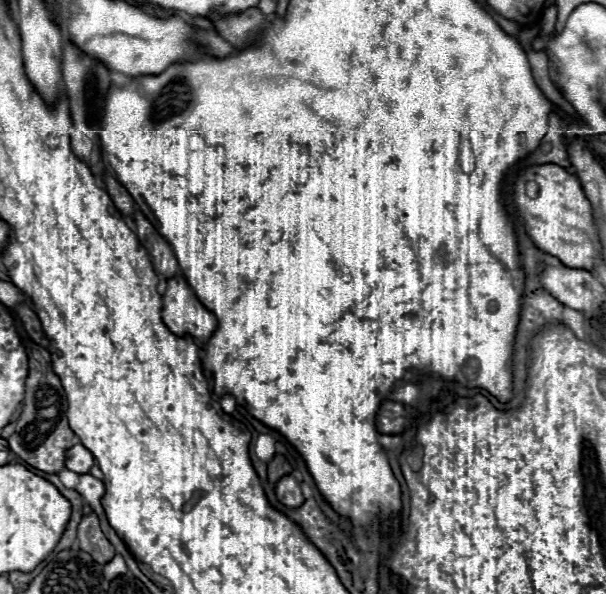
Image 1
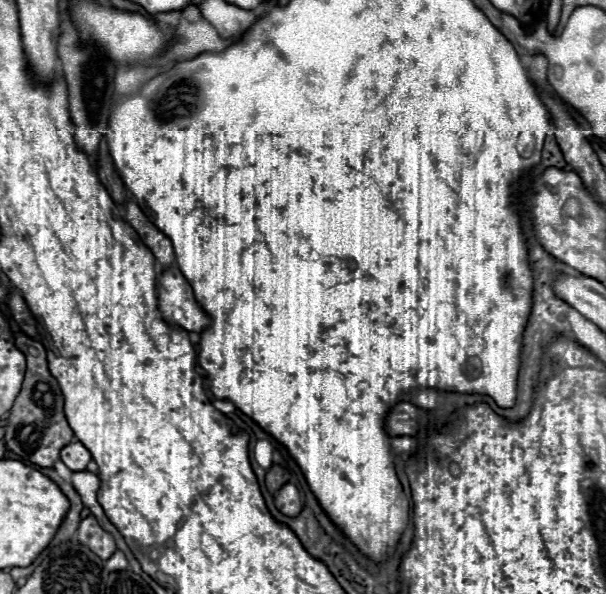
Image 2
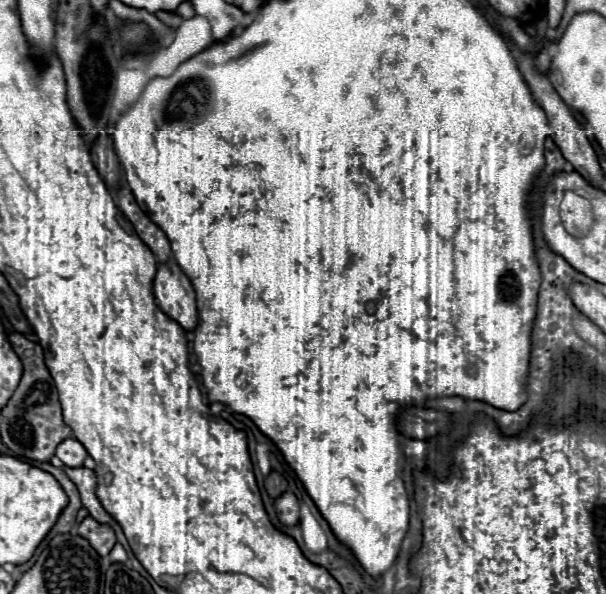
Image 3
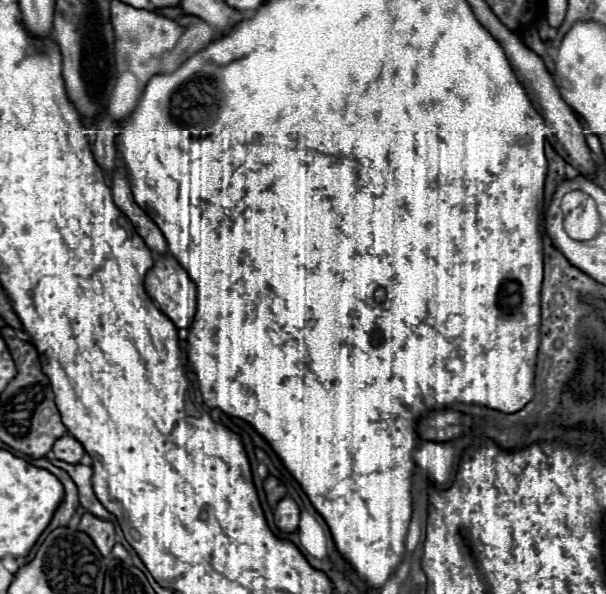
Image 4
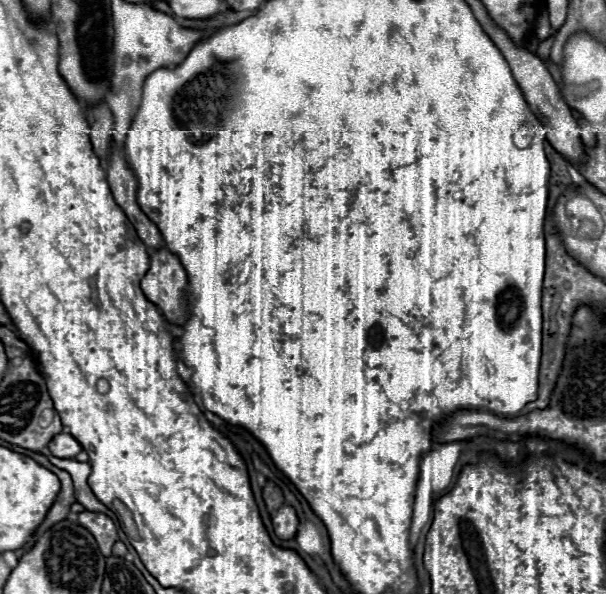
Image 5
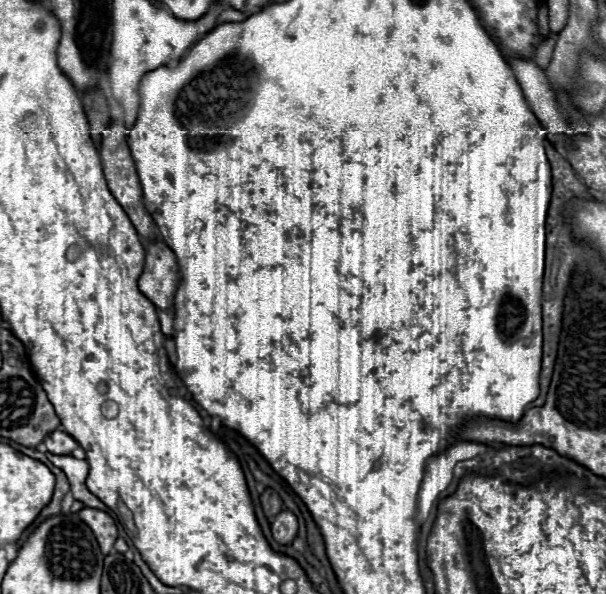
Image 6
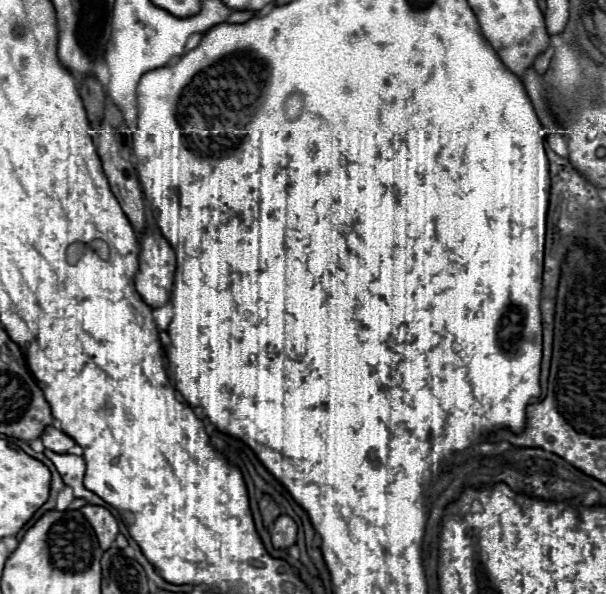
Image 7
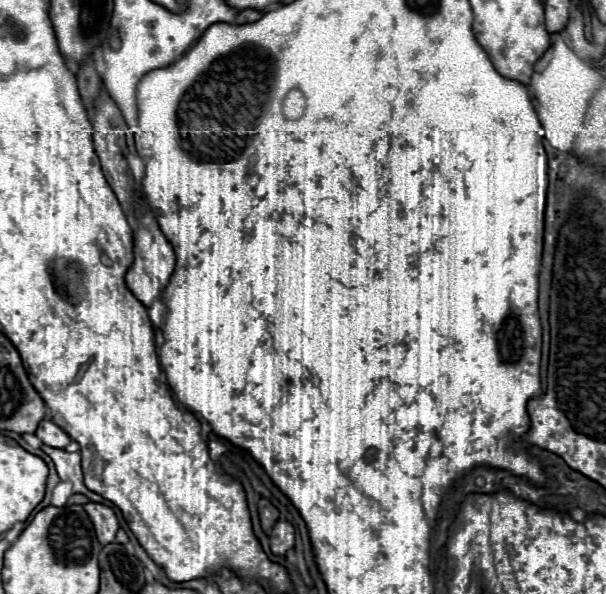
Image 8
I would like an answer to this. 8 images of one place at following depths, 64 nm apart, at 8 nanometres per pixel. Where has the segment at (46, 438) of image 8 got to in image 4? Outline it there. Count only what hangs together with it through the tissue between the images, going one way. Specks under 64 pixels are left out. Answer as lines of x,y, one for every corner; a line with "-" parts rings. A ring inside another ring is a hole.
62,436
54,442
52,446
52,452
56,454
58,460
64,460
68,464
78,464
82,454
84,454
84,448
78,440
74,440
72,436

